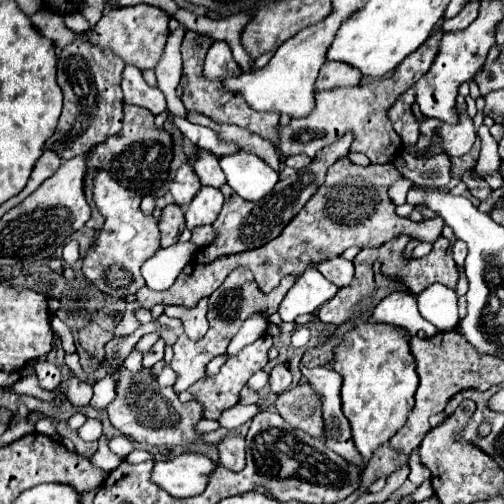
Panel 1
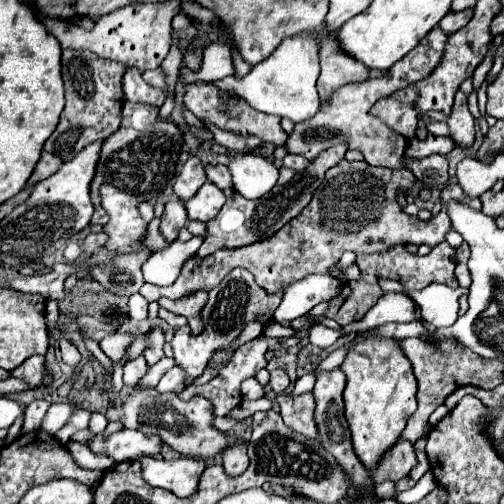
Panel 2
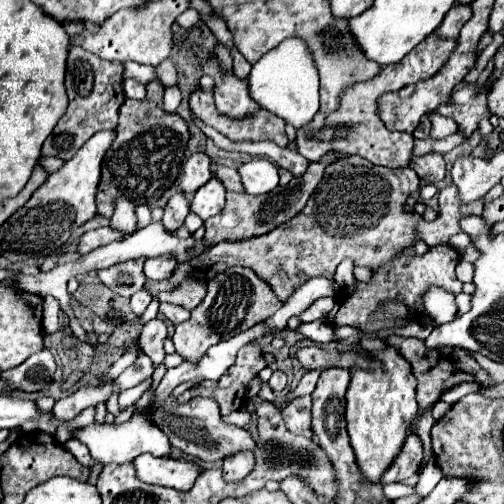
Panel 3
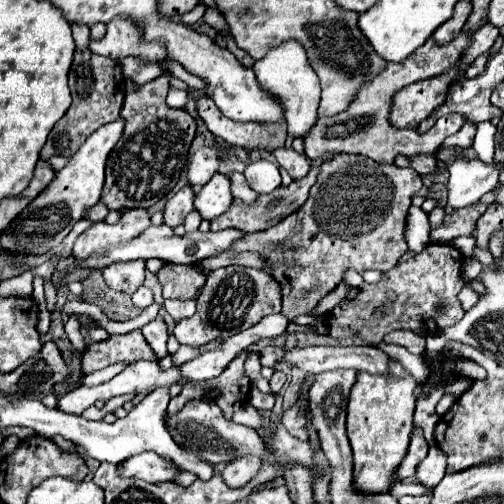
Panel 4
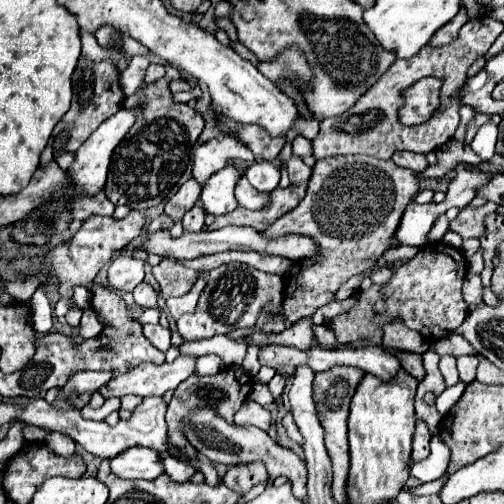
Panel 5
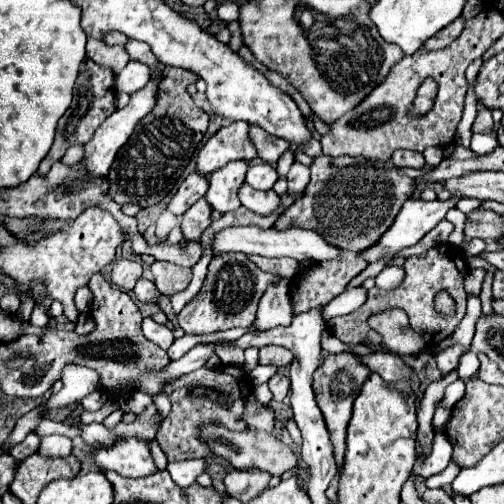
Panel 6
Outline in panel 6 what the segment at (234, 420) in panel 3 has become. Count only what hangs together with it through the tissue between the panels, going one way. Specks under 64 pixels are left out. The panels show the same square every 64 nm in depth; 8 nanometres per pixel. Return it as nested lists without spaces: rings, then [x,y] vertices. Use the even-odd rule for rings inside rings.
[[[246,404],[244,420],[250,428],[256,428],[256,430],[262,430],[262,432],[268,432],[268,434],[274,430],[274,412],[266,406],[254,408],[252,404]]]

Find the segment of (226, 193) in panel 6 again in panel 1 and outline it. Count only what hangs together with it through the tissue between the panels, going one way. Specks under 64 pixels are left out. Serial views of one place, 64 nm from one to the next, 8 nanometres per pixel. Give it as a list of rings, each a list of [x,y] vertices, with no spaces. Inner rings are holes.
[[[202,186],[198,196],[194,196],[194,200],[184,210],[188,230],[192,230],[194,226],[212,224],[216,220],[216,216],[220,214],[222,204],[224,204],[224,196],[220,190],[216,190],[212,186]]]

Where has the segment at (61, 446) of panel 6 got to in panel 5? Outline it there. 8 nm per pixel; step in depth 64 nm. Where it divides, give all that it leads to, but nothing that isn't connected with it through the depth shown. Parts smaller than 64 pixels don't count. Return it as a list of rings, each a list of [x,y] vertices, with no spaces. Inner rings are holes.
[[[50,432],[44,440],[44,446],[48,446],[48,450],[60,456],[70,456],[74,452],[74,440],[60,432]]]

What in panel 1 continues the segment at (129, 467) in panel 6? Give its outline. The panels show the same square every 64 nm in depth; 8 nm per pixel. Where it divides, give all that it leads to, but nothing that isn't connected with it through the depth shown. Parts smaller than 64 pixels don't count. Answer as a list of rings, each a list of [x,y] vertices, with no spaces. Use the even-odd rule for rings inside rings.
[[[190,452],[172,460],[154,462],[150,478],[174,498],[190,498],[204,490],[208,472],[212,472],[214,466],[216,464],[206,454]]]

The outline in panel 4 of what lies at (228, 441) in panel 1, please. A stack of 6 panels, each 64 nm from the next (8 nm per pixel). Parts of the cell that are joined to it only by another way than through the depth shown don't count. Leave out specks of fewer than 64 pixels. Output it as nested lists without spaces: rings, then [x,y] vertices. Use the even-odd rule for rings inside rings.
[[[246,456],[244,460],[232,460],[224,466],[222,478],[230,488],[242,488],[258,476],[260,466],[262,466],[262,462],[256,460],[254,456]]]

